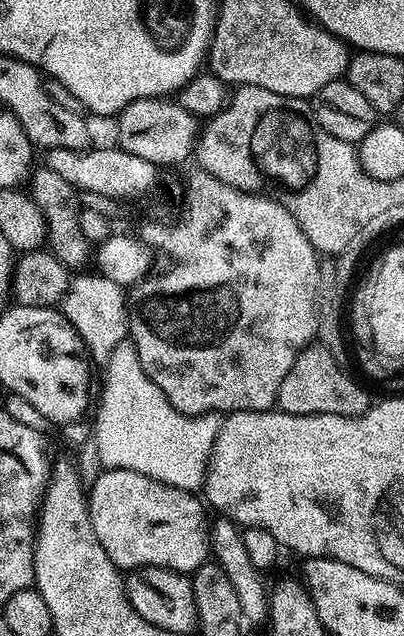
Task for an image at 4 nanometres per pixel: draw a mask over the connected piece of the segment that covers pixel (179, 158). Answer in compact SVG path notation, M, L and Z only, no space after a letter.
M148 96L131 102L121 112L116 113L116 143L127 154L135 154L135 158L143 158L143 162L151 162L158 166L164 164L181 164L192 157L199 135L198 117L192 116L183 106L172 99Z

